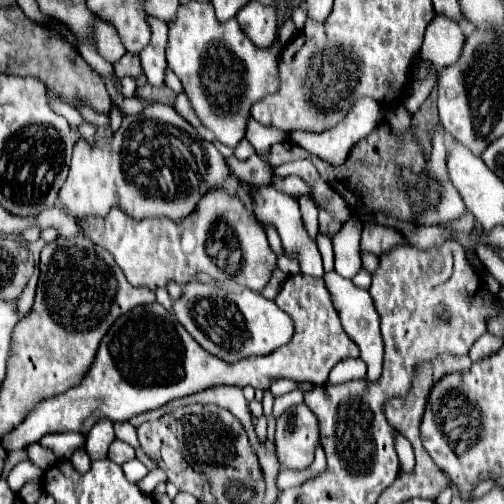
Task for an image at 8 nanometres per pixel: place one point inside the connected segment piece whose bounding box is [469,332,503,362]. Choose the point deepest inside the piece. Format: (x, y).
(486, 344)

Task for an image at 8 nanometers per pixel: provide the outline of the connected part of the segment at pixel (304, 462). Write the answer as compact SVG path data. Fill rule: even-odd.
M299 404L291 408L287 414L283 414L277 420L275 440L277 440L277 458L281 464L285 464L285 468L307 468L313 462L315 448L321 444L317 416L313 416L307 404Z

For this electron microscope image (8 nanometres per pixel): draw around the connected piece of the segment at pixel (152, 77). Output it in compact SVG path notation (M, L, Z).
M153 18L151 28L153 28L151 42L139 56L141 56L141 64L143 64L149 84L161 86L165 78L165 68L167 68L165 48L167 48L167 38L169 38L169 24L161 18Z

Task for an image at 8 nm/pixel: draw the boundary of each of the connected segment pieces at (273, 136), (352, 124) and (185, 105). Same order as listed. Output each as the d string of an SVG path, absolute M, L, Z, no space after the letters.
M250 118L247 124L245 138L251 142L255 148L256 154L264 159L267 163L271 147L289 138L289 135L273 127L266 127L258 123L255 119Z
M361 96L355 100L355 104L349 108L349 112L345 114L345 118L331 130L325 130L321 134L307 134L307 132L293 132L291 134L291 140L295 144L301 144L305 150L309 150L311 154L319 156L321 160L329 162L329 164L343 164L347 154L349 154L349 148L353 148L361 138L365 138L377 124L377 120L381 118L381 106L373 100L373 98L367 98L367 96Z
M181 92L181 94L177 94L177 98L175 98L175 104L173 104L173 108L177 110L177 114L181 114L189 124L193 124L195 128L199 128L201 124L199 124L199 120L197 120L197 116L195 116L195 112L193 112L193 108L191 108L191 104L189 104L189 100L187 100L187 96Z

